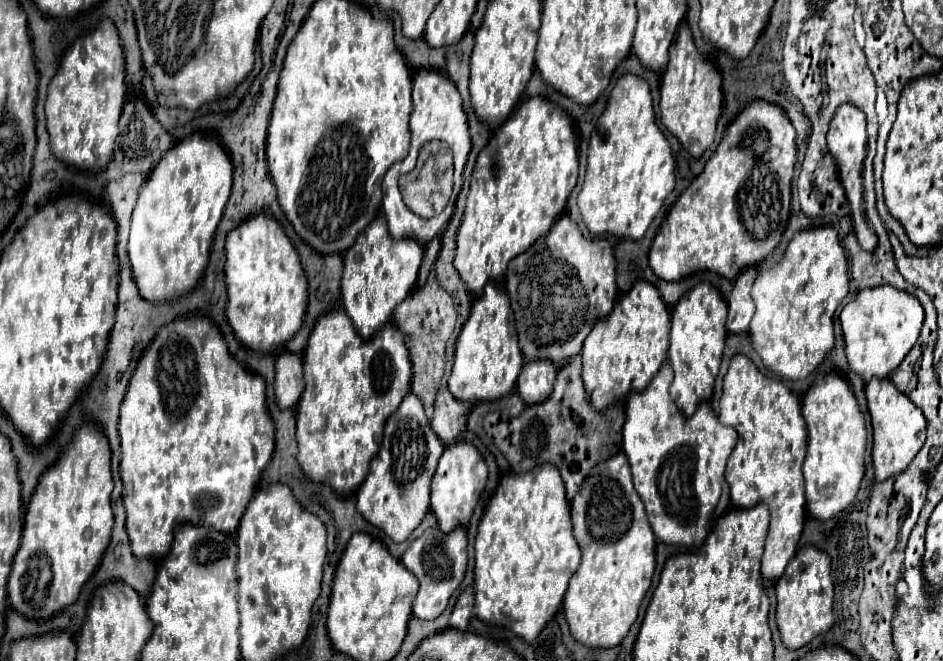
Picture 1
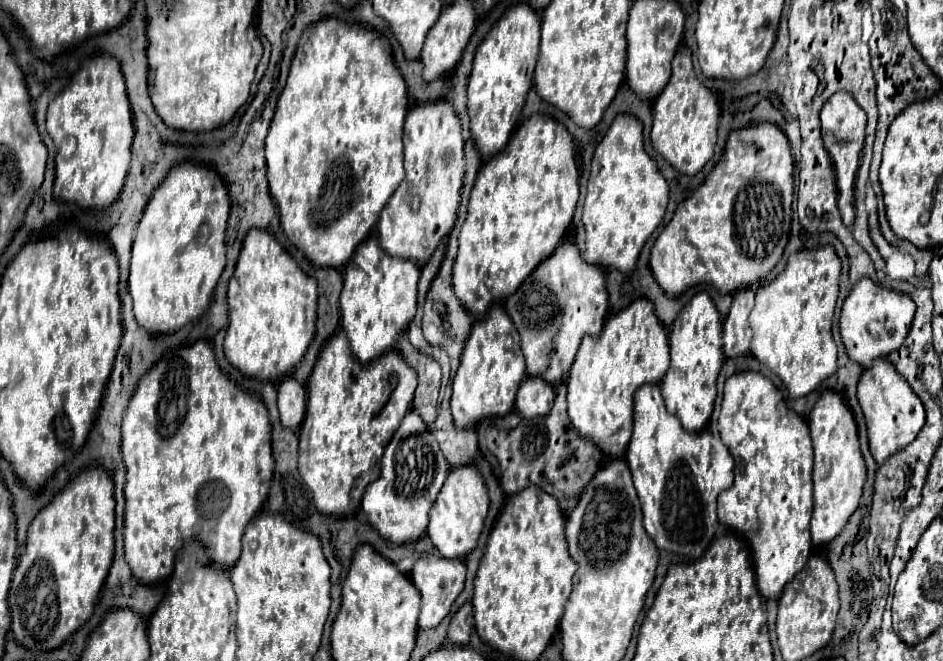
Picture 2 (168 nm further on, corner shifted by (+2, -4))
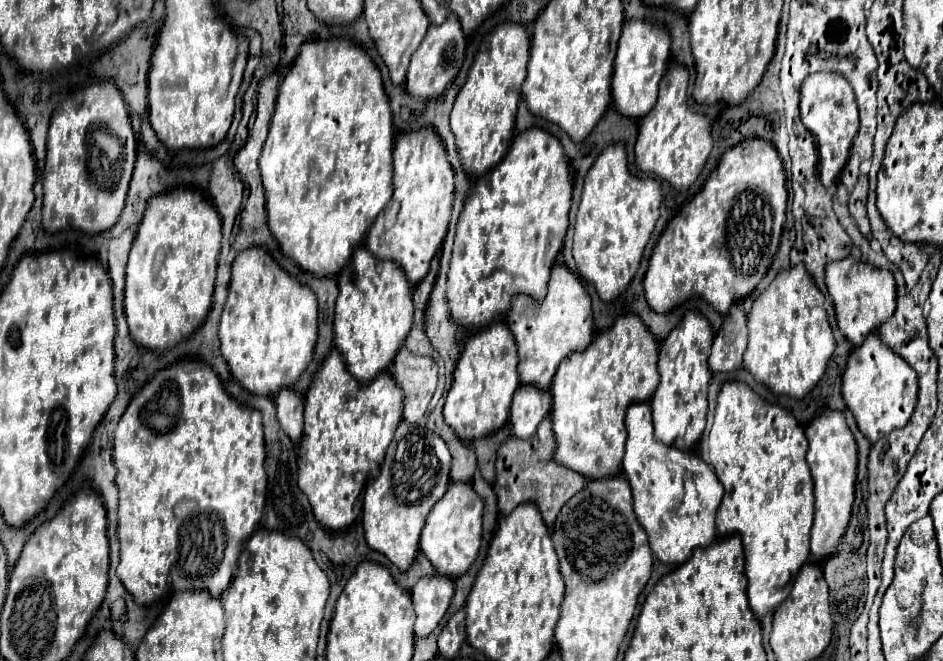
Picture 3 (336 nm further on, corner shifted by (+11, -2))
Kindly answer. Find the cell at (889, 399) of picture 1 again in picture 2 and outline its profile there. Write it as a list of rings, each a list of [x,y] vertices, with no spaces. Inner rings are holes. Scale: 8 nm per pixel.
[[[879,358],[875,366],[863,370],[857,386],[857,398],[867,420],[869,448],[877,464],[885,462],[887,456],[895,454],[903,446],[915,440],[915,434],[923,428],[925,410],[921,398],[911,390],[909,382],[891,366],[889,358]]]

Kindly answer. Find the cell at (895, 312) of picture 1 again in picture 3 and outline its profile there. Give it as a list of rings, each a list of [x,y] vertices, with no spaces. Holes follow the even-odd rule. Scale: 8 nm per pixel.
[[[848,256],[840,262],[832,262],[826,266],[826,286],[834,300],[838,328],[854,348],[862,346],[862,342],[872,332],[876,332],[884,322],[888,322],[894,316],[896,282],[894,282],[894,276],[890,270],[872,268],[864,262],[858,262],[852,256]]]

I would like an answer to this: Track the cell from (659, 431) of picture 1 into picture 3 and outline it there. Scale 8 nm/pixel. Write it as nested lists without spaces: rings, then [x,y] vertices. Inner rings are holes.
[[[632,402],[628,406],[626,432],[628,432],[628,440],[626,440],[624,460],[622,460],[622,472],[632,486],[634,514],[650,536],[652,552],[662,562],[682,564],[692,556],[694,550],[706,548],[714,542],[714,538],[716,538],[714,516],[716,516],[718,504],[722,500],[722,484],[718,482],[712,466],[708,466],[696,450],[678,450],[676,446],[666,446],[654,438],[650,402]]]

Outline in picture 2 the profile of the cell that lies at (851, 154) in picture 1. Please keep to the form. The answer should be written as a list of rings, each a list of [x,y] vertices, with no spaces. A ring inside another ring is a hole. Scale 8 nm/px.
[[[839,90],[831,98],[827,98],[827,102],[821,108],[819,118],[821,118],[821,138],[823,138],[823,144],[825,144],[825,148],[829,152],[829,156],[833,158],[833,166],[835,166],[837,208],[841,212],[843,224],[851,228],[853,218],[855,218],[853,184],[855,184],[855,174],[857,174],[857,166],[859,166],[859,154],[863,150],[863,138],[865,138],[865,112],[855,102],[851,92]]]

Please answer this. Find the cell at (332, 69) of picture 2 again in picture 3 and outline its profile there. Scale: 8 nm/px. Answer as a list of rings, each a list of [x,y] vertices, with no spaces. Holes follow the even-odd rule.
[[[332,38],[332,40],[306,40],[288,70],[278,98],[276,98],[276,112],[270,120],[270,130],[268,138],[264,142],[264,150],[258,162],[260,168],[260,178],[264,184],[264,194],[266,194],[266,212],[268,212],[268,226],[274,238],[280,242],[282,252],[292,258],[298,266],[302,266],[306,272],[318,274],[318,276],[336,276],[348,262],[350,262],[350,252],[358,248],[364,240],[364,234],[368,228],[374,224],[376,216],[380,210],[390,202],[394,188],[392,188],[392,148],[394,148],[394,122],[392,122],[392,110],[390,110],[390,100],[384,92],[382,86],[382,76],[380,70],[374,66],[374,62],[368,58],[366,50],[346,38]]]

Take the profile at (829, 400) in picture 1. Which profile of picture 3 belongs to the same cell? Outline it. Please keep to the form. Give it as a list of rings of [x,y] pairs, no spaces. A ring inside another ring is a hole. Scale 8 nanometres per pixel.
[[[826,410],[820,416],[816,416],[806,426],[806,438],[810,442],[806,460],[814,480],[814,524],[810,536],[810,552],[816,560],[822,560],[838,552],[842,536],[846,534],[852,516],[858,448],[844,420],[844,414],[838,410]]]

